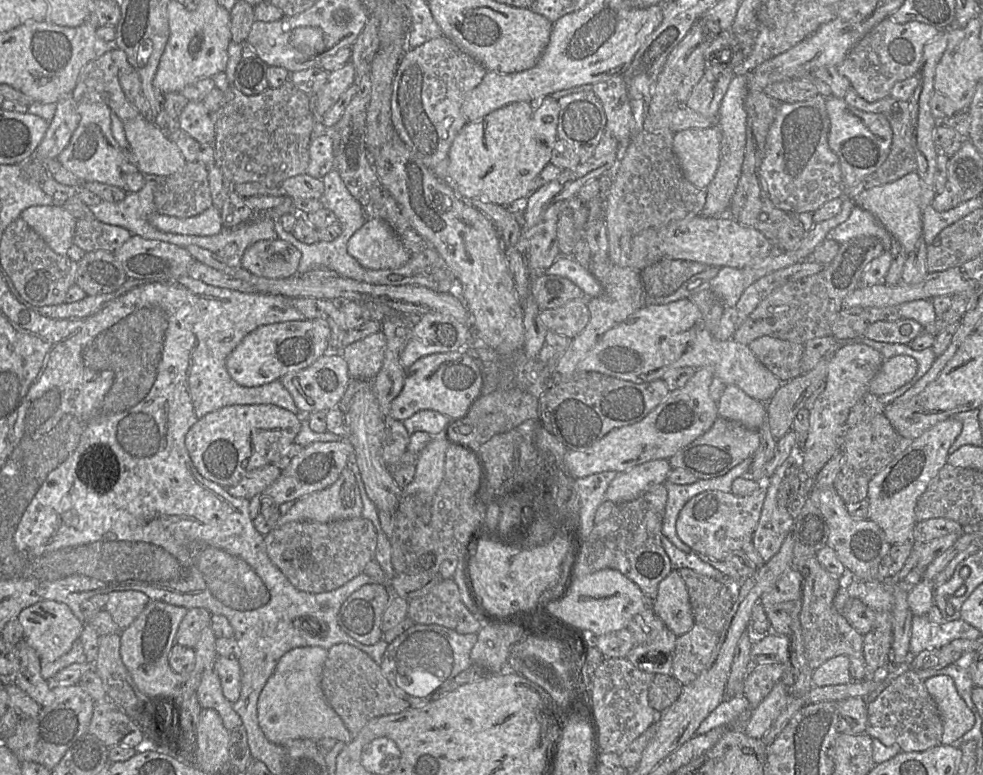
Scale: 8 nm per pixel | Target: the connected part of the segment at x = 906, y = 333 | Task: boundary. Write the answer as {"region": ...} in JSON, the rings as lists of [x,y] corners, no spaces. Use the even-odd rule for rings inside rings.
{"region":[[[912,319],[877,321],[867,327],[863,337],[877,342],[909,344],[922,331],[921,324]]]}

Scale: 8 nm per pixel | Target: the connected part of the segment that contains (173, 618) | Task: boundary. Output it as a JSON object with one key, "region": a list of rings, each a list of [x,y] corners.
{"region":[[[150,600],[138,617],[120,633],[120,656],[140,692],[148,697],[167,694],[182,702],[185,697],[196,691],[204,675],[193,669],[188,673],[176,673],[169,665],[169,654],[175,644],[175,635],[187,608],[162,601]]]}

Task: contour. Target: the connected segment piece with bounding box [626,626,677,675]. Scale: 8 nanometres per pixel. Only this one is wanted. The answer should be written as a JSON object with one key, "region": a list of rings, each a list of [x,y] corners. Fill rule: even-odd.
{"region":[[[666,626],[653,640],[635,645],[627,659],[641,671],[650,674],[671,674],[677,636]]]}

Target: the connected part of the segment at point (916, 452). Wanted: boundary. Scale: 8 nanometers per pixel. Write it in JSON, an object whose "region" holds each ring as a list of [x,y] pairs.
{"region":[[[954,417],[936,423],[869,481],[866,498],[869,503],[868,519],[883,530],[892,546],[913,541],[912,533],[917,524],[917,501],[946,464],[948,450],[961,433],[962,427],[962,422]]]}

